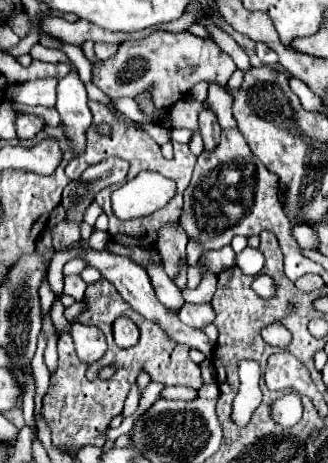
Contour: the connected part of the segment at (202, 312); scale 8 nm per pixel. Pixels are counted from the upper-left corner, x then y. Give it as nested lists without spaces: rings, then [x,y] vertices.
[[[184,304],[178,310],[178,316],[184,324],[188,324],[192,328],[204,328],[214,322],[216,312],[214,312],[212,304]]]

